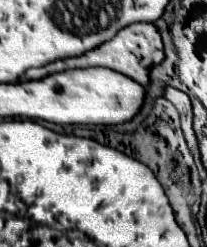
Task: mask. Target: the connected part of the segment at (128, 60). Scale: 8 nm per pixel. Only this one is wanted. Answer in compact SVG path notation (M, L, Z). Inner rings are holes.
M135 23L135 25L129 25L125 29L121 29L111 41L107 41L105 45L101 45L99 49L93 49L81 57L71 57L71 59L63 59L63 61L55 61L55 63L49 63L45 67L39 67L39 69L29 69L21 81L27 81L27 79L41 79L45 75L51 75L51 73L57 73L57 71L67 71L67 69L85 69L85 67L109 67L117 73L123 73L127 77L131 77L133 81L145 85L147 83L147 75L149 75L149 69L153 65L159 65L163 61L163 43L161 43L161 35L157 31L157 27L153 23Z

